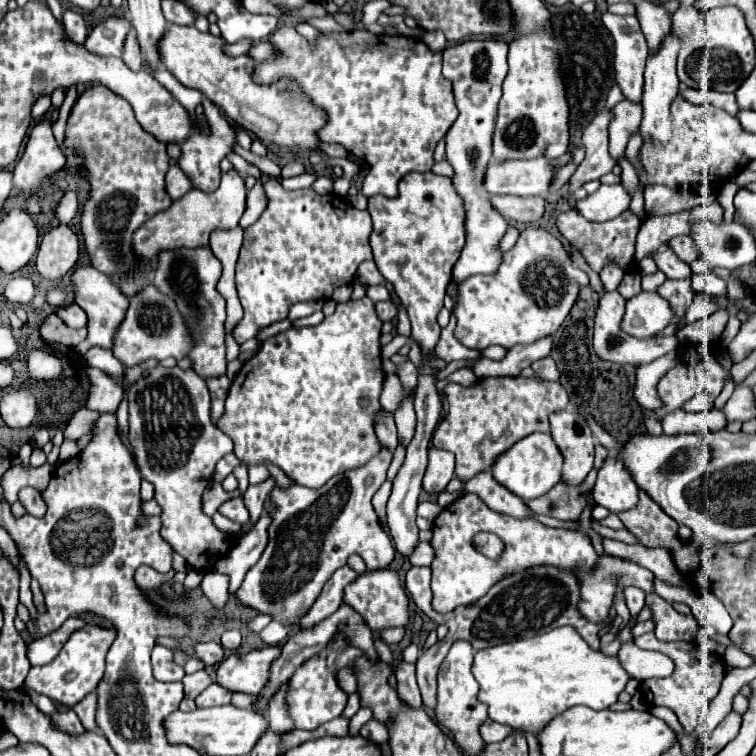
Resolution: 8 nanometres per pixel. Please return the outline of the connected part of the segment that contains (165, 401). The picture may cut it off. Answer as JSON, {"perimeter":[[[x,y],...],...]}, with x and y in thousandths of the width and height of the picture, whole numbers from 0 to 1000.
{"perimeter":[[[208,485],[208,488],[197,491],[194,496],[189,496],[184,504],[179,504],[173,509],[163,509],[163,512],[168,520],[168,530],[171,530],[171,581],[173,581],[179,604],[181,604],[181,615],[184,615],[189,634],[202,639],[205,663],[216,673],[213,710],[229,724],[229,729],[234,729],[237,734],[245,737],[250,750],[274,755],[284,747],[284,742],[290,737],[295,737],[303,729],[303,721],[311,718],[308,708],[292,705],[279,692],[279,684],[269,684],[269,679],[266,679],[266,655],[271,649],[271,642],[276,642],[276,636],[282,631],[284,612],[295,602],[308,597],[306,581],[279,560],[274,507],[261,493],[255,493],[255,488]]]}

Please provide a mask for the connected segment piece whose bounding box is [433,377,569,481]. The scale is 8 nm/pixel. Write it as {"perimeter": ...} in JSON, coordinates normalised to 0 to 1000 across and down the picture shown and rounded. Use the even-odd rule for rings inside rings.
{"perimeter":[[[644,499],[623,512],[594,507],[589,520],[594,546],[578,562],[573,589],[602,602],[602,628],[610,636],[618,636],[636,623],[649,623],[655,604],[694,575],[708,570],[726,573],[726,549],[745,544],[753,533],[750,517],[739,507],[710,499]]]}

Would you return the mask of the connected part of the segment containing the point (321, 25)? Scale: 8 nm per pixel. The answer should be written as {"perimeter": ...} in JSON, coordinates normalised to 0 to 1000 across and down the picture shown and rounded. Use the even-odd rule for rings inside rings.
{"perimeter":[[[411,22],[406,25],[414,36],[419,36],[422,41],[448,41],[451,36],[438,25],[438,22],[427,22],[427,25],[419,25],[419,22]]]}

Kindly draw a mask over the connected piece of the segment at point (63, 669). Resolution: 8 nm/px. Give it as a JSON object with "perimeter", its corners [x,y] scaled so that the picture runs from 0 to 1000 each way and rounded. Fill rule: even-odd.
{"perimeter":[[[118,824],[91,843],[91,848],[83,853],[78,866],[67,877],[41,882],[33,906],[38,906],[54,919],[62,919],[81,935],[97,938],[99,930],[104,930],[115,917],[128,911],[128,903],[139,890],[139,866],[149,853],[149,848],[152,848],[152,829],[134,829]]]}

